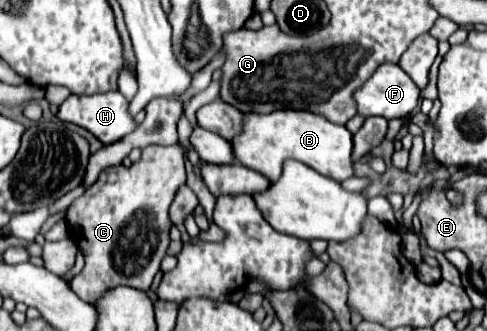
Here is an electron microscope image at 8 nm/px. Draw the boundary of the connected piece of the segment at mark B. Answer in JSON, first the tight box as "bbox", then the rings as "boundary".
{"bbox":[231,110,353,182],"boundary":[[[275,110],[271,114],[257,114],[247,112],[245,128],[237,140],[231,140],[235,160],[243,166],[261,172],[271,182],[275,182],[281,174],[281,166],[287,158],[295,158],[319,174],[333,178],[337,182],[347,180],[353,176],[353,162],[351,162],[351,148],[353,148],[353,134],[339,124],[329,122],[325,116],[309,112],[309,110]]]}

